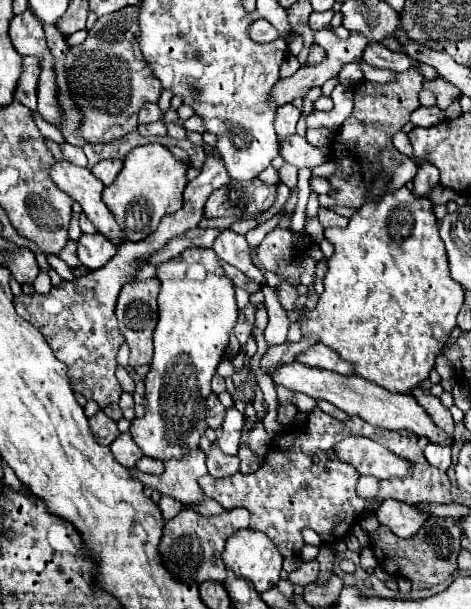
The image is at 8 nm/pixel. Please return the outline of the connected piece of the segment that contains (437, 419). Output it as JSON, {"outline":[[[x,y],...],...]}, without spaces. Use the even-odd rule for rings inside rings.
{"outline":[[[413,388],[413,396],[415,400],[425,408],[425,412],[431,416],[431,420],[435,422],[437,428],[445,430],[451,438],[455,434],[455,422],[453,422],[453,416],[451,412],[439,402],[439,398],[431,396],[429,390],[421,390],[421,388]]]}

